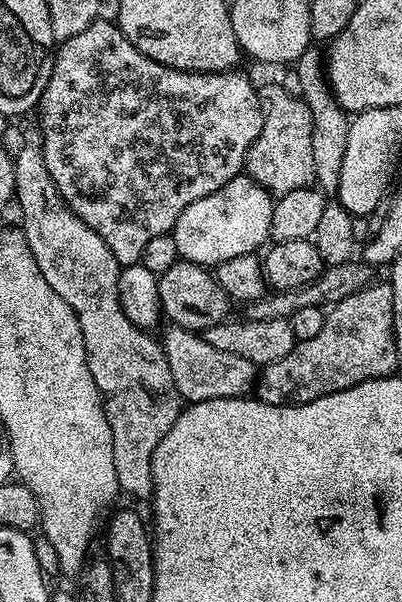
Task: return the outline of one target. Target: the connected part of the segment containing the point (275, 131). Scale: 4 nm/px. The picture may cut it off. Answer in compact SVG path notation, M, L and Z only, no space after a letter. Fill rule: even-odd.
M269 83L267 86L262 86L261 99L271 99L269 103L263 103L263 115L271 115L271 107L293 107L289 109L291 115L289 119L281 119L281 115L273 115L273 119L263 119L263 126L261 131L265 131L263 136L263 143L259 147L261 153L257 153L255 149L255 155L247 155L247 163L245 167L253 167L252 179L256 181L261 187L265 187L267 192L272 195L282 195L287 192L293 191L295 188L305 188L310 186L315 180L314 167L313 167L313 154L312 154L312 136L313 126L311 125L310 113L305 113L301 107L306 107L306 103L303 100L299 100L297 103L293 103L287 99L286 95L281 95L281 91L284 86L279 83Z

